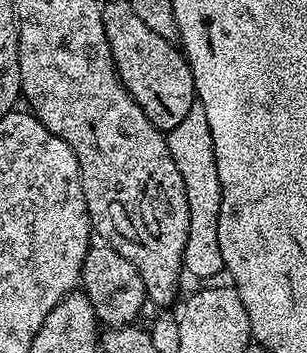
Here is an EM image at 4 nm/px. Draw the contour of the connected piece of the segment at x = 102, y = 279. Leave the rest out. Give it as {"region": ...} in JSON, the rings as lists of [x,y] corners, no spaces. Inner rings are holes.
{"region":[[[106,243],[92,244],[83,260],[79,279],[81,291],[89,299],[100,326],[119,329],[123,325],[133,325],[140,320],[139,312],[142,311],[143,305],[148,304],[145,283],[137,267],[133,267],[133,263],[125,259],[125,255],[117,255],[117,251],[113,251],[113,247]]]}

